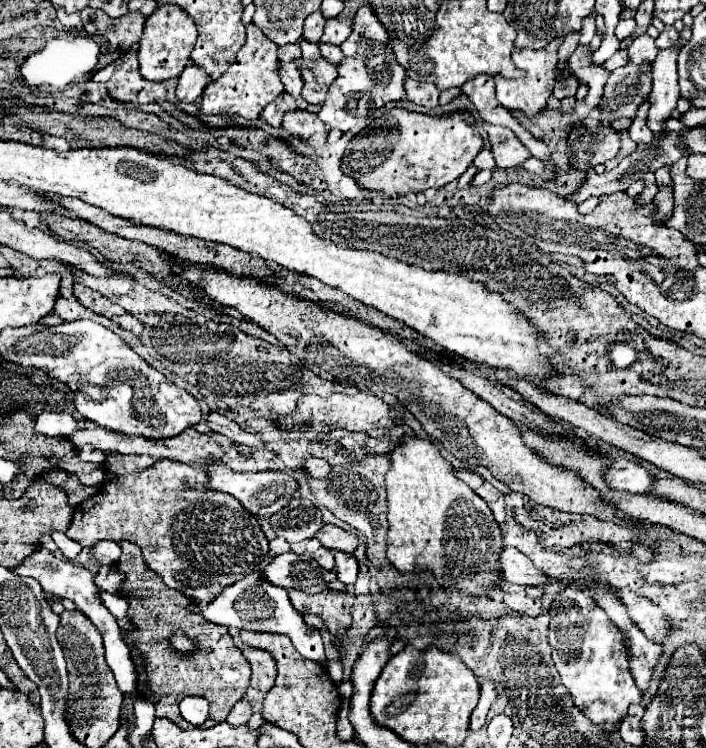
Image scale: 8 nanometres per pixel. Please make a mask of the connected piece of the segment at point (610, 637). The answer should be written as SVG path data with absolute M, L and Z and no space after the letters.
M568 586L550 606L550 644L552 660L562 684L570 690L574 704L596 724L610 732L626 716L630 704L640 702L640 690L630 674L624 636L614 622L598 608L586 590Z

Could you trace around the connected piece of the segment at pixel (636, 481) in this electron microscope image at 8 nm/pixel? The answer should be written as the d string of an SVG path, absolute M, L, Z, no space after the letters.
M624 458L614 460L604 478L614 490L640 492L640 494L648 492L654 484L654 474L648 468Z

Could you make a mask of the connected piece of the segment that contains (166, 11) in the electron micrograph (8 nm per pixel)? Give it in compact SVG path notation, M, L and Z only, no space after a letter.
M160 4L150 18L146 18L144 34L140 38L138 48L138 62L140 62L140 74L146 80L168 80L174 76L180 76L182 70L190 64L190 52L196 42L196 24L190 20L190 16L176 4Z

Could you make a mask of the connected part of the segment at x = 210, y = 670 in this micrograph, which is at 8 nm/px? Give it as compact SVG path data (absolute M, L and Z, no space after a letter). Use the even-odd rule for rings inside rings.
M120 542L122 556L116 564L116 570L124 574L122 596L128 598L128 618L134 626L132 632L122 632L124 642L130 648L132 662L138 672L138 688L136 694L142 700L148 700L156 708L156 716L170 718L180 728L192 728L180 712L178 704L186 696L202 696L210 704L210 714L204 728L210 728L230 714L232 706L244 696L250 682L250 664L244 654L234 644L226 626L218 626L202 618L200 612L192 610L194 600L184 596L178 590L168 588L162 578L148 568L142 558L142 550L128 542ZM174 632L186 634L196 650L192 654L180 654L170 646L170 636Z

